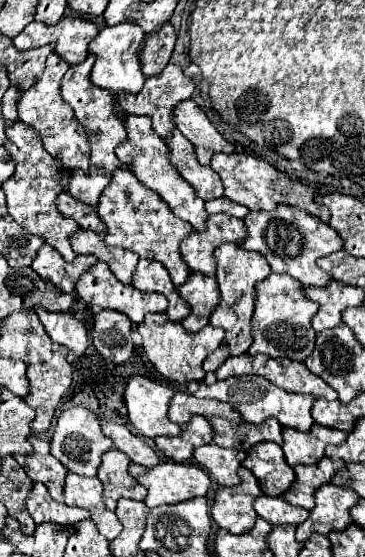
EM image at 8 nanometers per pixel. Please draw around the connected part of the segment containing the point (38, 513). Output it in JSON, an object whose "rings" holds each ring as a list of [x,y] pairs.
{"rings":[[[38,482],[34,484],[34,488],[28,494],[26,508],[28,508],[28,512],[30,512],[30,516],[34,518],[36,524],[54,522],[54,524],[70,526],[70,524],[76,524],[80,520],[90,518],[90,514],[84,508],[66,506],[66,504],[52,500],[48,490],[44,488],[44,484],[38,484]]]}

